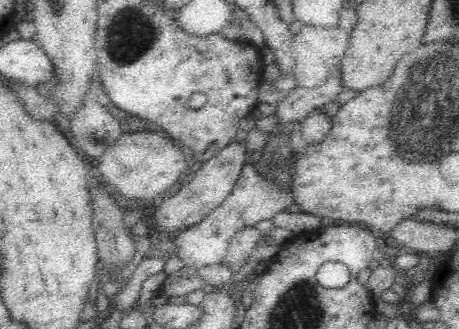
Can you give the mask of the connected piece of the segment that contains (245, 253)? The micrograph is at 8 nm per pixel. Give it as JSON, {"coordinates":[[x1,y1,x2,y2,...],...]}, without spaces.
{"coordinates":[[250,226,238,231,233,237,224,259,233,274,242,269,248,262,255,247,261,243,263,236,264,234,260,230]]}

